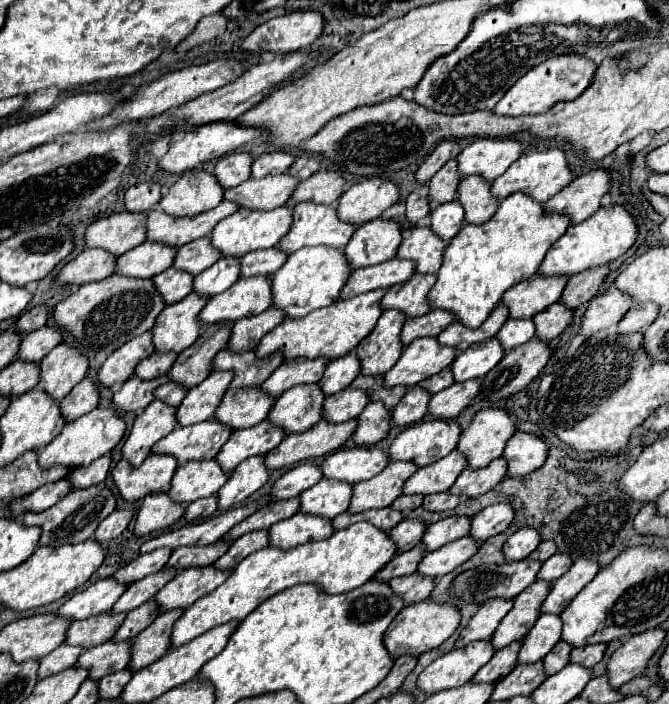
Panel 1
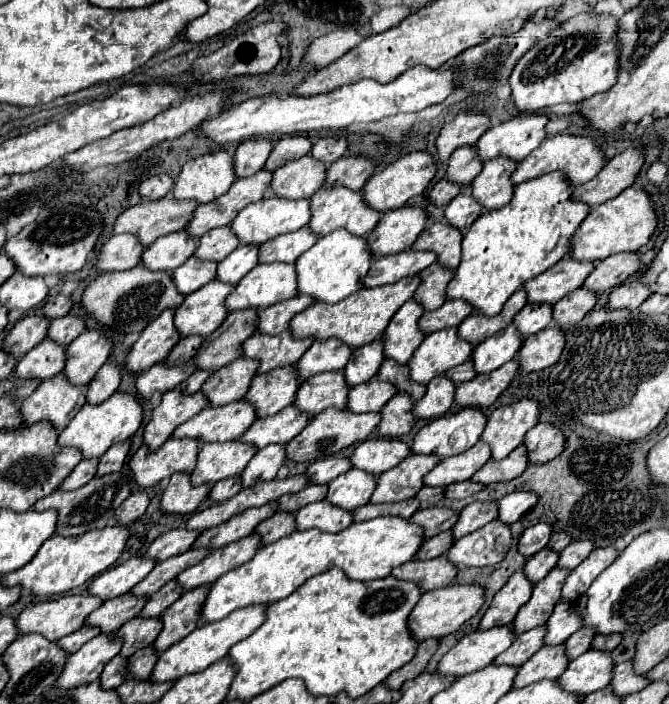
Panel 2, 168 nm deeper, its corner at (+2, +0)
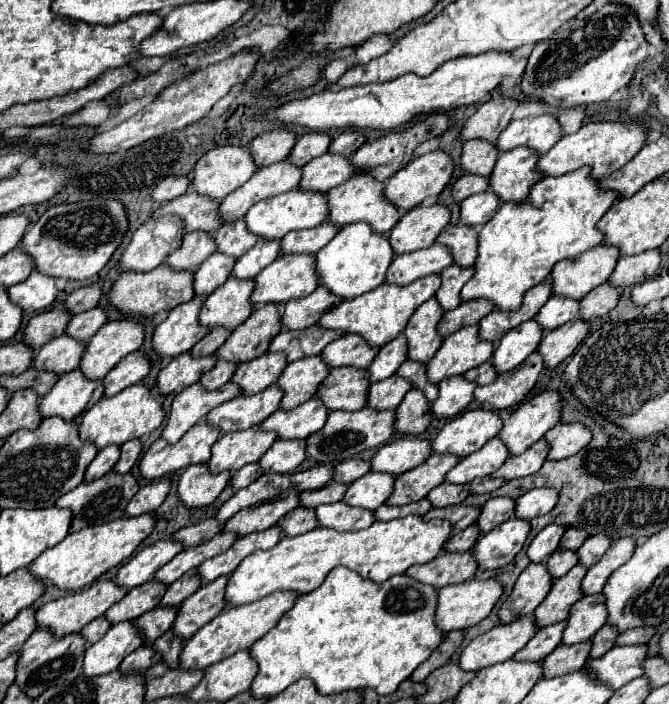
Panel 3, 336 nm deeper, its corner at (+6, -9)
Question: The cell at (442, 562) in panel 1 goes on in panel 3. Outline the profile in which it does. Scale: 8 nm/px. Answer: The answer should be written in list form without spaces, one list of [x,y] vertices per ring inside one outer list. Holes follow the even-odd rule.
[[[509,519],[493,531],[481,535],[471,553],[481,569],[499,569],[515,559],[529,535],[529,523],[523,519]]]

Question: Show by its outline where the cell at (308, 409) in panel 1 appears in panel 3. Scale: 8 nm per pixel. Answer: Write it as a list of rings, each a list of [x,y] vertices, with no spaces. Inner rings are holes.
[[[351,367],[331,369],[325,381],[317,387],[315,397],[329,409],[357,411],[365,407],[369,381],[367,371],[357,371]]]

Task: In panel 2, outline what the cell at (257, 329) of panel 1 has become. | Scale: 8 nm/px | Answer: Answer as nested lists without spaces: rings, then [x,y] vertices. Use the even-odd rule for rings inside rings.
[[[295,296],[291,300],[283,300],[279,304],[273,304],[271,308],[259,310],[259,320],[257,320],[257,330],[263,334],[279,334],[283,330],[289,328],[289,322],[295,314],[303,312],[305,308],[309,308],[315,300],[311,300],[309,296]]]

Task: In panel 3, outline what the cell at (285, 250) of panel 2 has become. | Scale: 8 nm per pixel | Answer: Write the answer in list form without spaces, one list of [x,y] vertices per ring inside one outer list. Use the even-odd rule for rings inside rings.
[[[317,225],[311,229],[287,233],[287,237],[283,237],[279,241],[281,243],[281,255],[297,255],[297,253],[313,255],[327,241],[331,241],[331,237],[335,237],[337,231],[339,229],[331,229],[331,225]]]

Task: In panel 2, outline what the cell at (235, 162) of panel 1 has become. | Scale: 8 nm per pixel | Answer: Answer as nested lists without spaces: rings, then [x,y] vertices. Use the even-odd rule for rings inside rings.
[[[255,138],[255,140],[245,140],[239,144],[235,152],[235,172],[237,178],[247,178],[263,168],[267,162],[267,156],[271,154],[273,140],[271,138]]]

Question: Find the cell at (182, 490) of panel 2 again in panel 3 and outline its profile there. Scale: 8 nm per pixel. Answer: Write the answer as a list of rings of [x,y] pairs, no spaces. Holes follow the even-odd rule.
[[[191,465],[179,477],[177,483],[179,501],[191,509],[207,507],[225,489],[229,477],[231,473],[219,473],[219,475],[207,473],[207,465]]]

